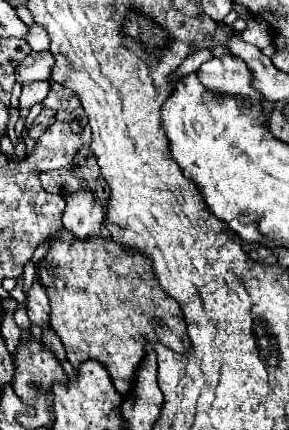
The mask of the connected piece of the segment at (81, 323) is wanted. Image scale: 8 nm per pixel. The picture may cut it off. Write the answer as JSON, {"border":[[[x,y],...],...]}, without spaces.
{"border":[[[62,229],[58,235],[50,237],[48,245],[50,249],[38,267],[38,281],[46,287],[46,293],[50,297],[50,325],[64,343],[66,359],[74,369],[78,369],[86,359],[96,359],[108,369],[116,391],[120,395],[126,395],[134,385],[134,373],[144,357],[146,341],[150,341],[152,345],[160,341],[172,351],[188,353],[190,341],[182,309],[166,291],[162,291],[148,257],[144,257],[136,249],[126,249],[122,243],[116,243],[112,239],[76,239],[68,229]]]}

